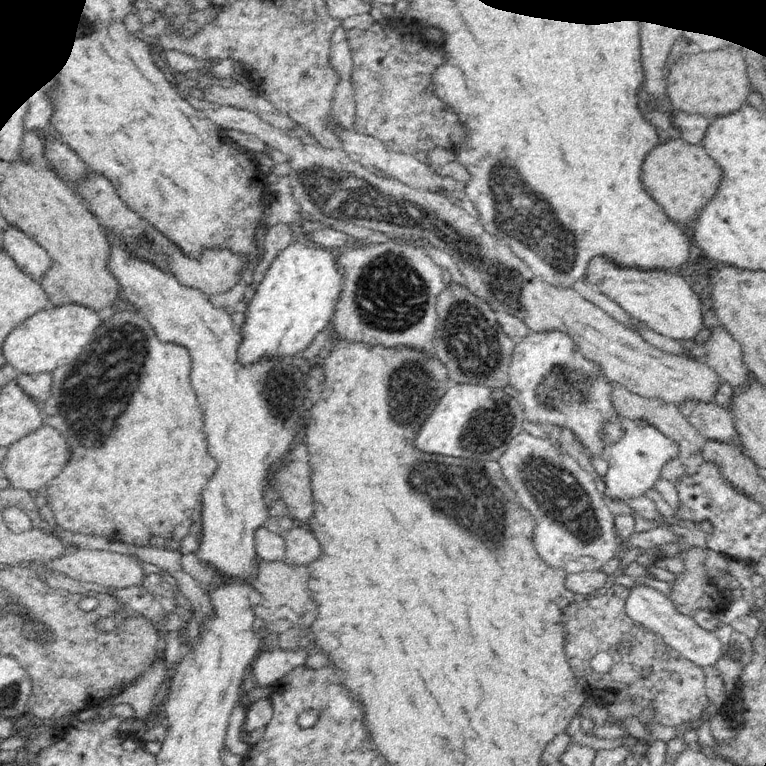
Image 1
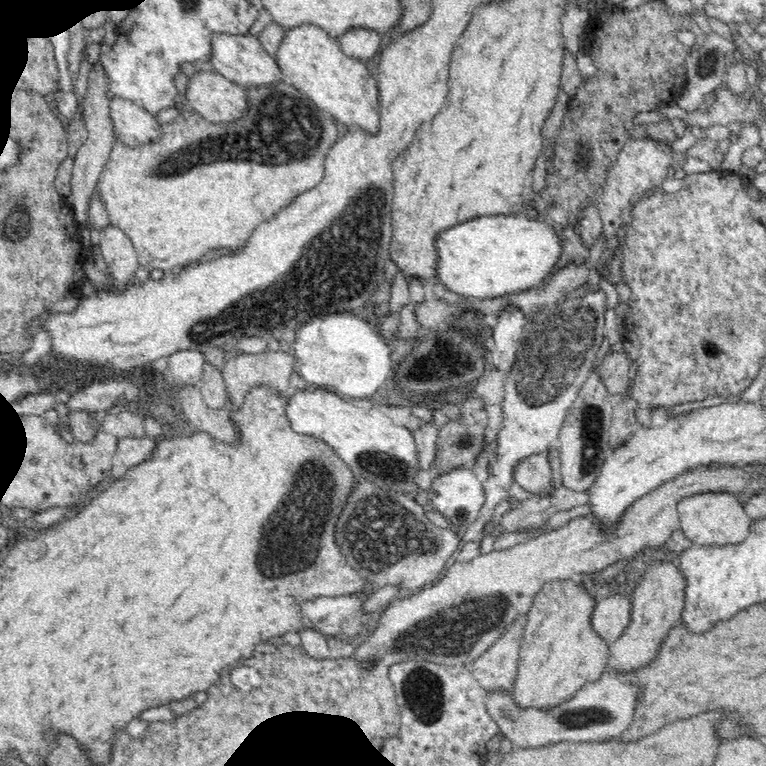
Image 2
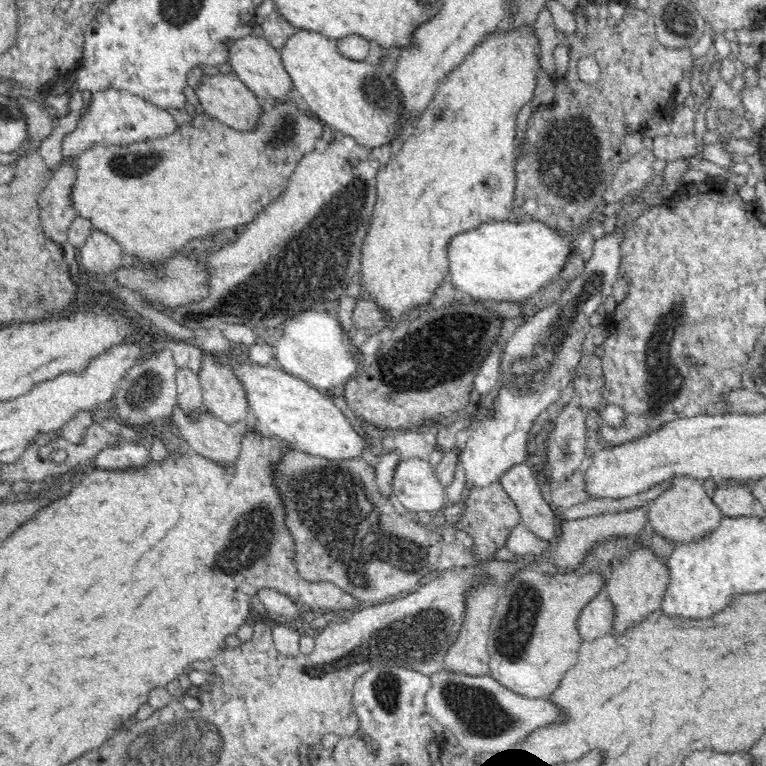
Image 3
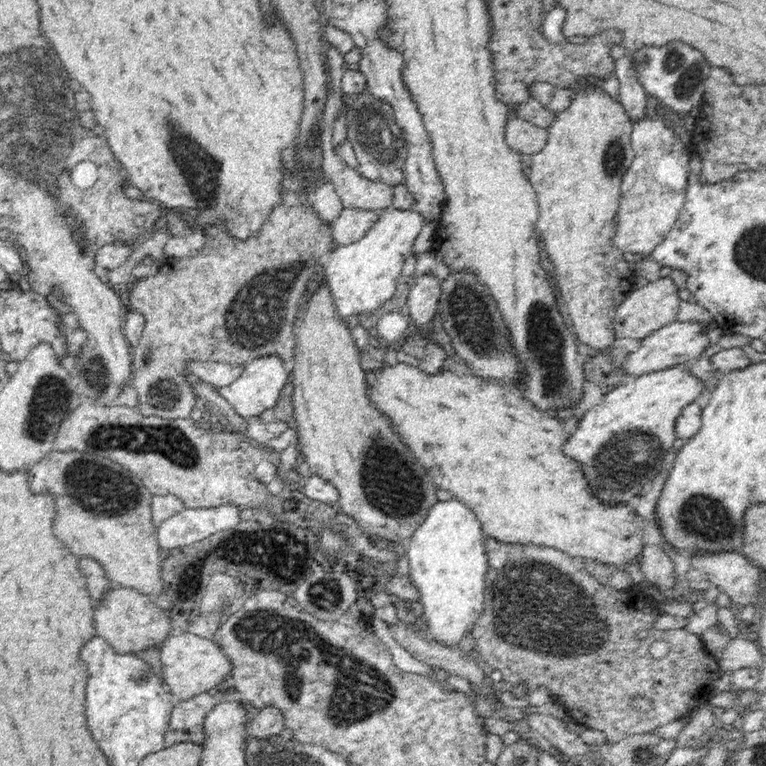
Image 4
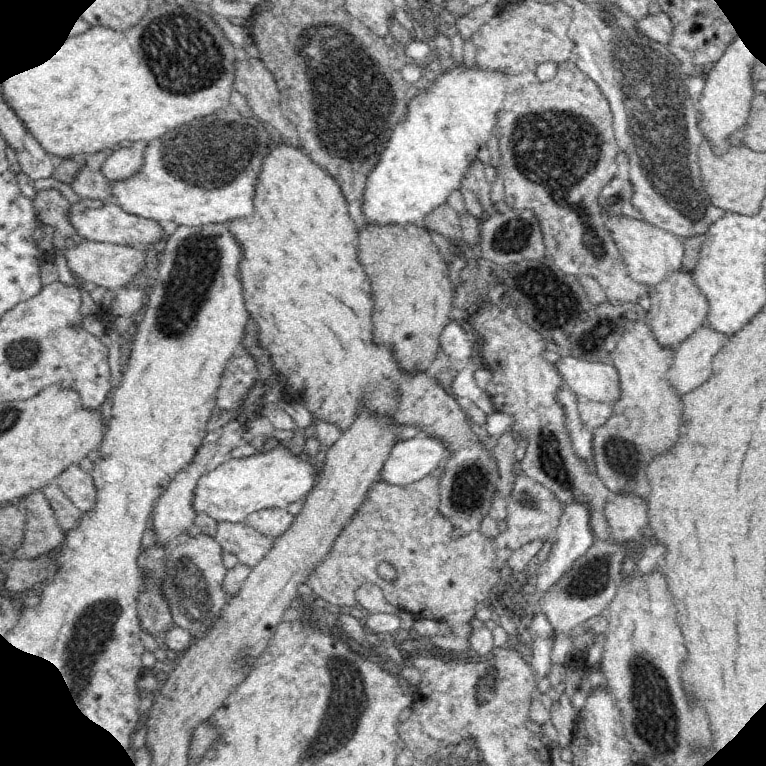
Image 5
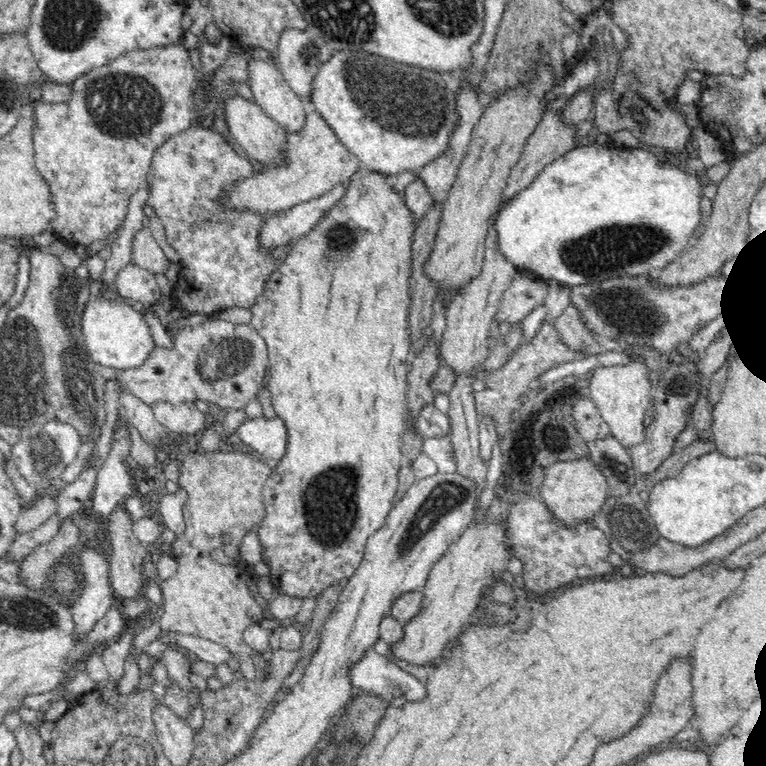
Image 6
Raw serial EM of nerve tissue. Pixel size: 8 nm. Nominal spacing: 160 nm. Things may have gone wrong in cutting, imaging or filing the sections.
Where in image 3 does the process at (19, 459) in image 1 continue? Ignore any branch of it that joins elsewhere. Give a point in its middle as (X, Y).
(223, 97)

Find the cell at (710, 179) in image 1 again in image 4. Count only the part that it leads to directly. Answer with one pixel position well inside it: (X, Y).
(190, 665)

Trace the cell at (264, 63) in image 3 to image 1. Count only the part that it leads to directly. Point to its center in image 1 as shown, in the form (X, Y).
(13, 414)

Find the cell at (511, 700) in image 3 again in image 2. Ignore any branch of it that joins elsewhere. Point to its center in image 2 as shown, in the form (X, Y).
(600, 713)

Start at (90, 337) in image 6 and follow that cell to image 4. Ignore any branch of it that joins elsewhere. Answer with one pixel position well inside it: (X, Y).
(363, 276)

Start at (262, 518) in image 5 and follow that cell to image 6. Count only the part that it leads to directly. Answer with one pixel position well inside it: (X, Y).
(185, 420)

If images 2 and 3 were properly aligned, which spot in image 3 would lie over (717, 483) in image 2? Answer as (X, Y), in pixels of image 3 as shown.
(698, 503)

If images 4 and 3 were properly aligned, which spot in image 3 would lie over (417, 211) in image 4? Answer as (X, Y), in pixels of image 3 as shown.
(186, 348)

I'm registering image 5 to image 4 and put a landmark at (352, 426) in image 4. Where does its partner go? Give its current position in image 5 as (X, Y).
(396, 357)

